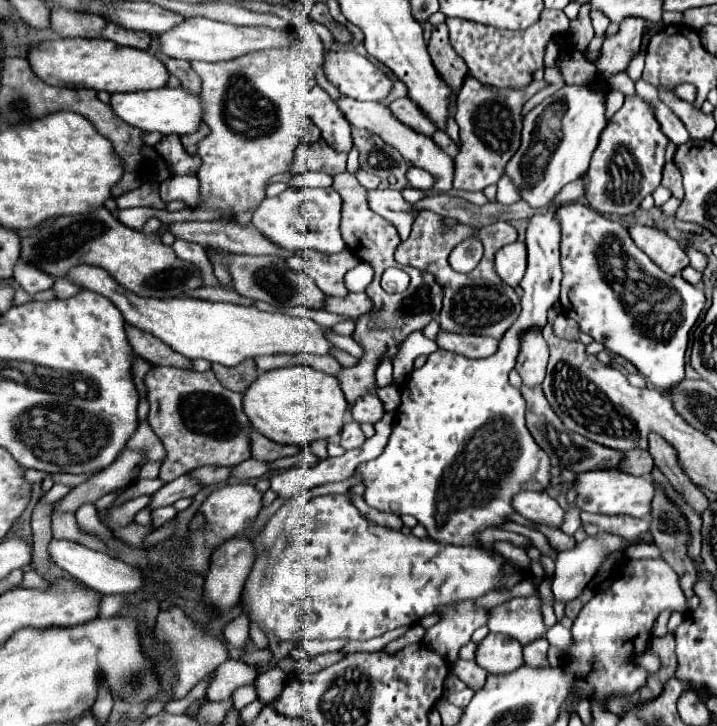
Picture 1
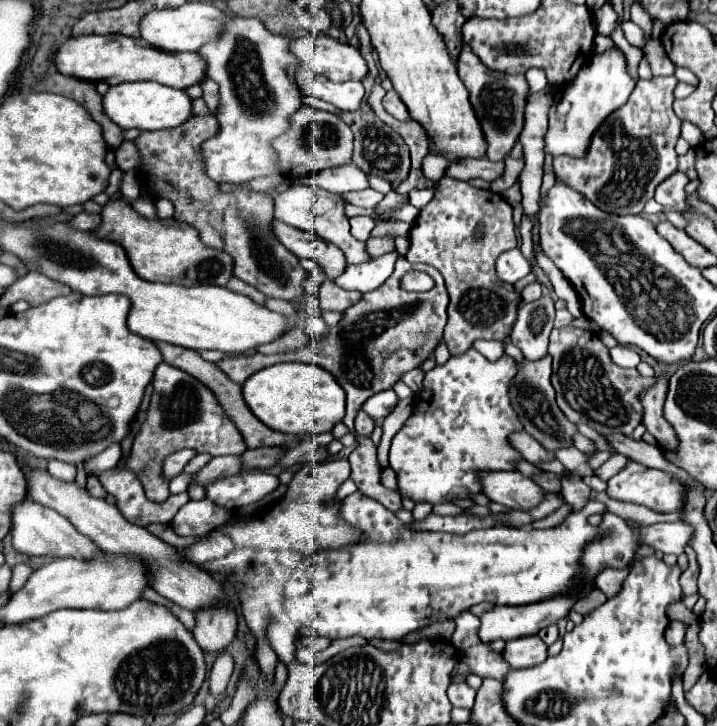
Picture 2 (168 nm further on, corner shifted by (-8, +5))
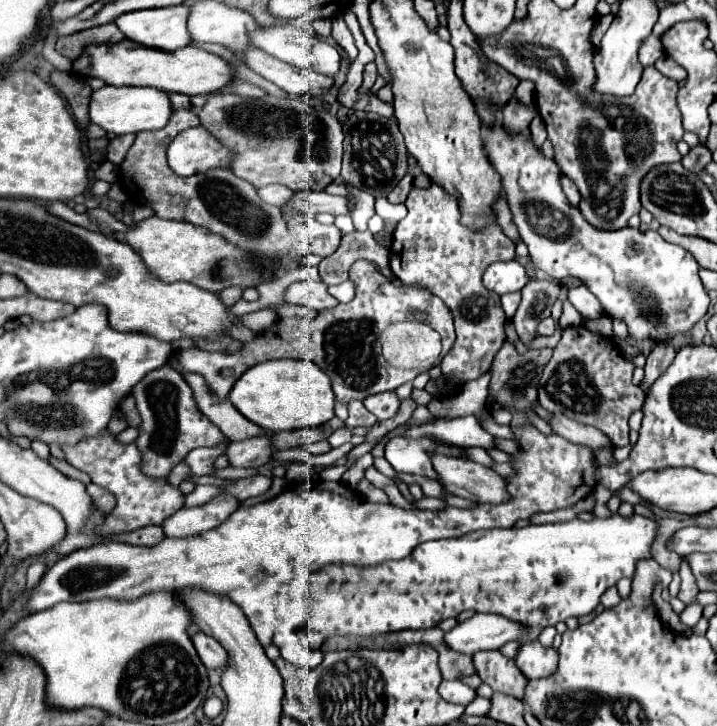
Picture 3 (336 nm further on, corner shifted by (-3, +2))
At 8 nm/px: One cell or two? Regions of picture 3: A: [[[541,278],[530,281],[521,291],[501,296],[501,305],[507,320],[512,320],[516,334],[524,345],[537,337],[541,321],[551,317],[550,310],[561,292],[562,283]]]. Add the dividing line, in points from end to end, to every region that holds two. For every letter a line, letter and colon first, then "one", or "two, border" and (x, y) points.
A: two, border (521, 291), (521, 301), (511, 319)

